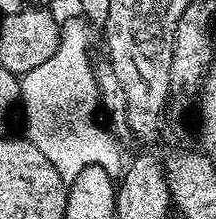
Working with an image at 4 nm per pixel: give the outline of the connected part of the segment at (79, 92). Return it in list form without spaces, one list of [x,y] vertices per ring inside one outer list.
[[[78,19],[63,22],[62,40],[56,53],[52,53],[44,65],[36,65],[36,69],[21,76],[20,111],[26,114],[24,135],[48,161],[52,161],[52,165],[56,165],[56,173],[64,180],[75,179],[88,166],[100,166],[118,177],[124,170],[123,148],[102,123],[94,120],[94,110],[97,112],[100,106],[95,64],[90,61],[91,28]]]

